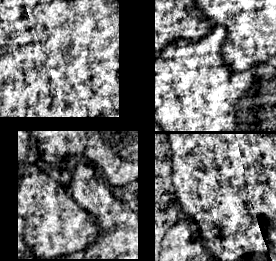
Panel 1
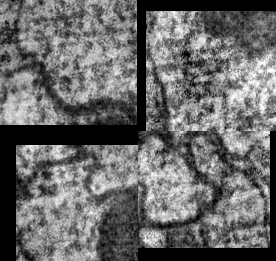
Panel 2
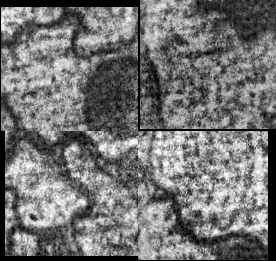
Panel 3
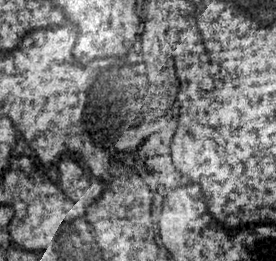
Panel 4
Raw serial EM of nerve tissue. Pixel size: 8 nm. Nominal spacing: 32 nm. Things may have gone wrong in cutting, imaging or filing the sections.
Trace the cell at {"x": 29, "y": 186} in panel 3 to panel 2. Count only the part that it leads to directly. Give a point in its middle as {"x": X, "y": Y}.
{"x": 175, "y": 194}

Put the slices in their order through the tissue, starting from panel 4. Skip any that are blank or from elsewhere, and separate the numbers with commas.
4, 2, 3, 1

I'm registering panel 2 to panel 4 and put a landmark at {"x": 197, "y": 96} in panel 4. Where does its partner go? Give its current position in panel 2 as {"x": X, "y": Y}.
{"x": 187, "y": 126}

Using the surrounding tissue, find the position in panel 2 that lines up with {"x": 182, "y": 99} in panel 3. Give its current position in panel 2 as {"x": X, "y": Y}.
{"x": 188, "y": 111}

